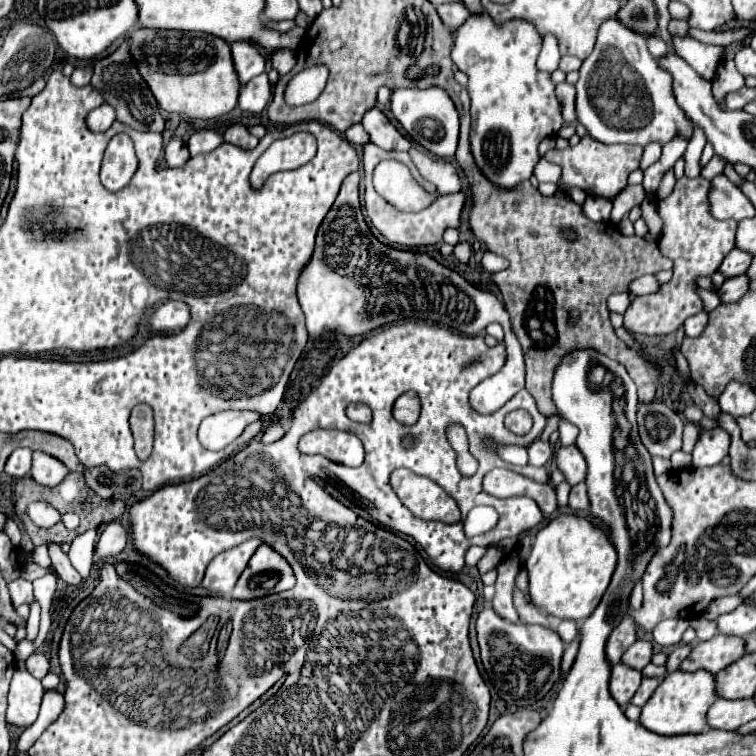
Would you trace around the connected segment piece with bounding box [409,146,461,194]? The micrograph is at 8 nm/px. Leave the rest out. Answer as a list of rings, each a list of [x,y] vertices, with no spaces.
[[[415,146],[409,150],[409,156],[411,156],[413,164],[417,166],[417,170],[421,172],[421,176],[437,186],[439,194],[451,194],[451,192],[461,190],[459,174],[451,162],[437,158],[437,156],[433,156],[425,150],[419,150]]]

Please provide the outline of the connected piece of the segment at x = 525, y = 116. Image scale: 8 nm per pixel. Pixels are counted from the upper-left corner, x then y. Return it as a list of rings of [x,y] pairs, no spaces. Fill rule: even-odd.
[[[489,14],[469,16],[467,22],[455,34],[451,58],[457,68],[469,76],[467,90],[471,96],[471,154],[481,174],[501,188],[513,188],[533,176],[533,170],[541,158],[537,150],[539,142],[547,136],[557,134],[563,124],[561,106],[555,96],[555,84],[551,82],[551,74],[539,72],[535,66],[541,42],[541,36],[529,22],[521,20],[499,26],[489,18]]]

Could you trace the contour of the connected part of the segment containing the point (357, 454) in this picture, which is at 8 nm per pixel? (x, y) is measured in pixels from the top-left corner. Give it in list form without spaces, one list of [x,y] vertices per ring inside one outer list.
[[[313,430],[299,440],[303,454],[321,454],[345,466],[361,466],[363,446],[355,434],[339,430]]]

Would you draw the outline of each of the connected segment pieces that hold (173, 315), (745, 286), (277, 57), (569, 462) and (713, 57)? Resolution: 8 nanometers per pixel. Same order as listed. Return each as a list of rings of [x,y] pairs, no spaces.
[[[167,300],[155,308],[151,326],[159,332],[179,332],[185,328],[189,318],[191,318],[191,310],[189,306],[185,306],[185,302]]]
[[[739,274],[737,278],[727,278],[723,282],[723,286],[719,288],[719,296],[721,296],[721,302],[737,302],[745,290],[749,290],[749,276],[747,274]]]
[[[277,48],[271,56],[273,68],[279,70],[279,74],[287,74],[293,66],[295,66],[295,52],[293,50],[285,50],[285,48]]]
[[[575,444],[561,446],[557,450],[555,462],[557,462],[559,470],[565,474],[565,480],[571,486],[575,486],[577,482],[583,482],[585,480],[585,476],[587,476],[587,462],[585,462],[581,450]]]
[[[691,36],[687,38],[673,38],[675,50],[679,52],[679,56],[693,66],[693,70],[697,70],[703,78],[713,78],[715,70],[721,62],[721,48],[719,46],[711,46],[711,44],[703,44]]]

